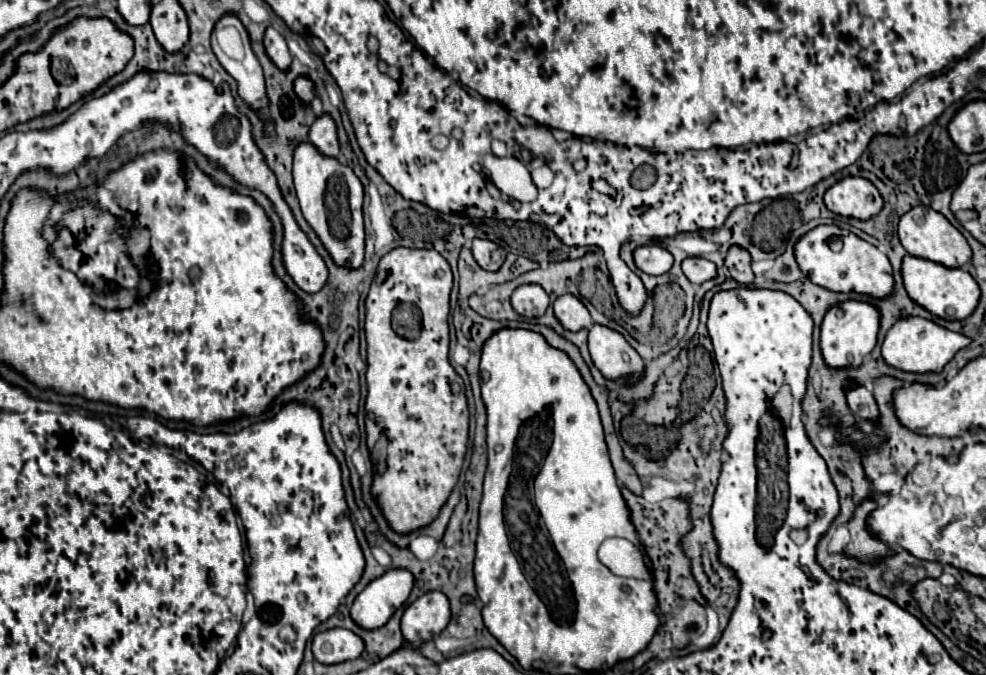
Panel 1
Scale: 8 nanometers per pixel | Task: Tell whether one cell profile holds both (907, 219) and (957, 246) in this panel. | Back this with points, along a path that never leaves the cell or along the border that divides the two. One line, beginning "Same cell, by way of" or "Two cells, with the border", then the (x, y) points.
Same cell, by way of (930, 239)

